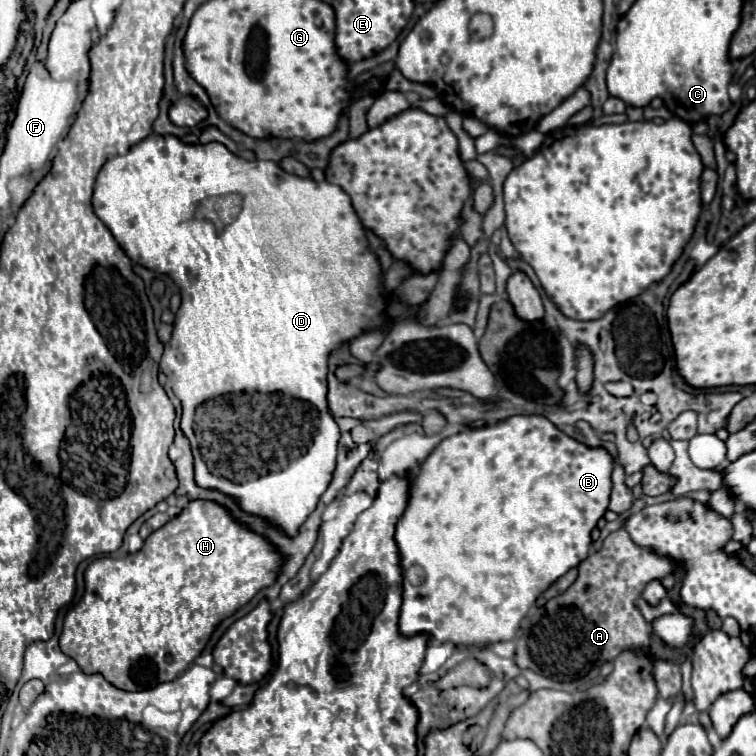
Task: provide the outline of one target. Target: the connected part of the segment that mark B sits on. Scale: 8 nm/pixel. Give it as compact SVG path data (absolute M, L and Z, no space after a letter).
M512 415L504 421L498 421L494 425L486 425L480 429L466 429L452 437L446 437L418 467L418 471L412 477L412 489L408 507L398 521L396 527L396 543L402 557L402 571L404 571L404 601L400 609L400 631L404 635L416 635L416 633L428 633L430 643L440 645L446 641L452 641L456 645L486 645L496 641L514 639L514 633L528 613L530 605L542 595L556 579L560 579L564 573L568 573L572 567L578 567L590 551L590 533L596 527L598 519L604 517L608 509L608 497L612 491L610 473L614 469L612 457L604 453L604 449L588 449L586 445L578 443L576 439L562 433L554 423L550 423L542 415Z

